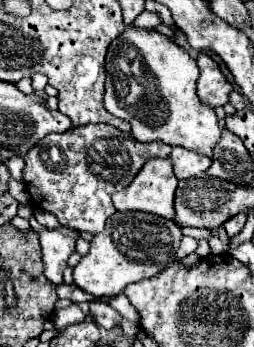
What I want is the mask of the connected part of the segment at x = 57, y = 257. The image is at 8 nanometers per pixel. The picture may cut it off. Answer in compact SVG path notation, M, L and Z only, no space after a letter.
M30 220L32 228L40 236L40 246L42 246L42 258L44 258L44 274L52 284L62 282L62 272L66 270L66 262L70 254L76 250L76 240L80 238L80 232L58 226L54 230L42 228L36 220Z

